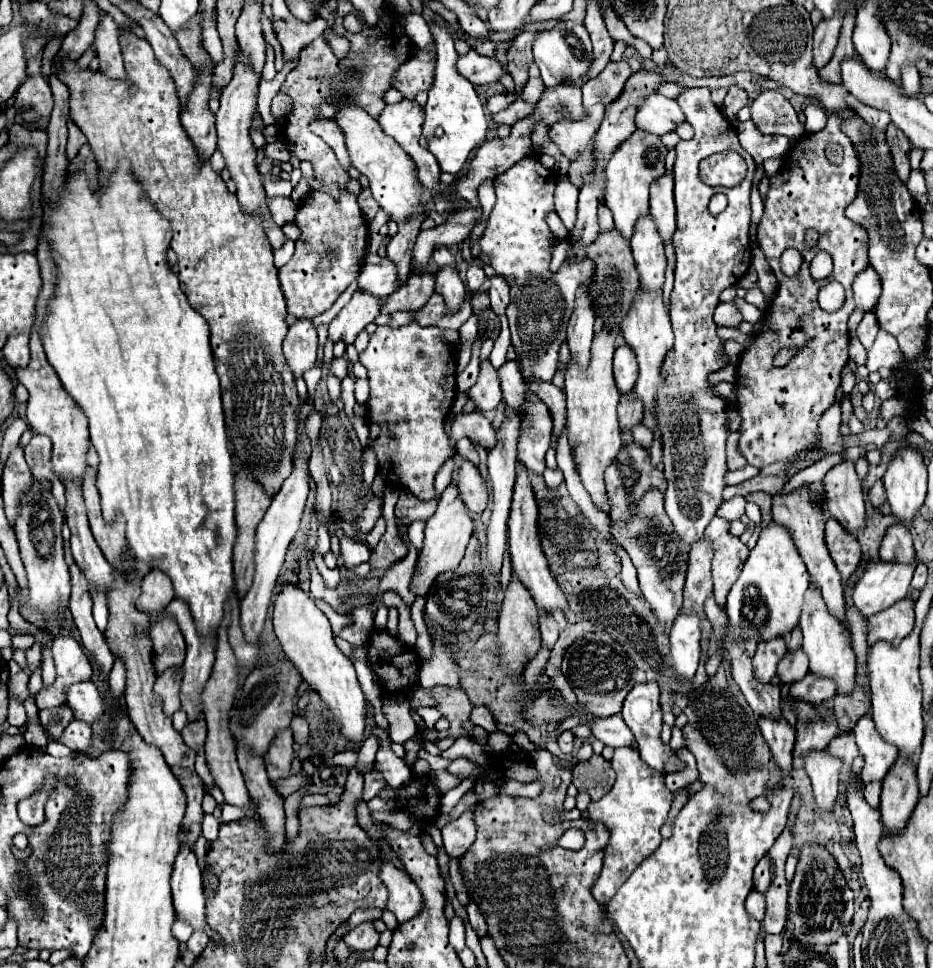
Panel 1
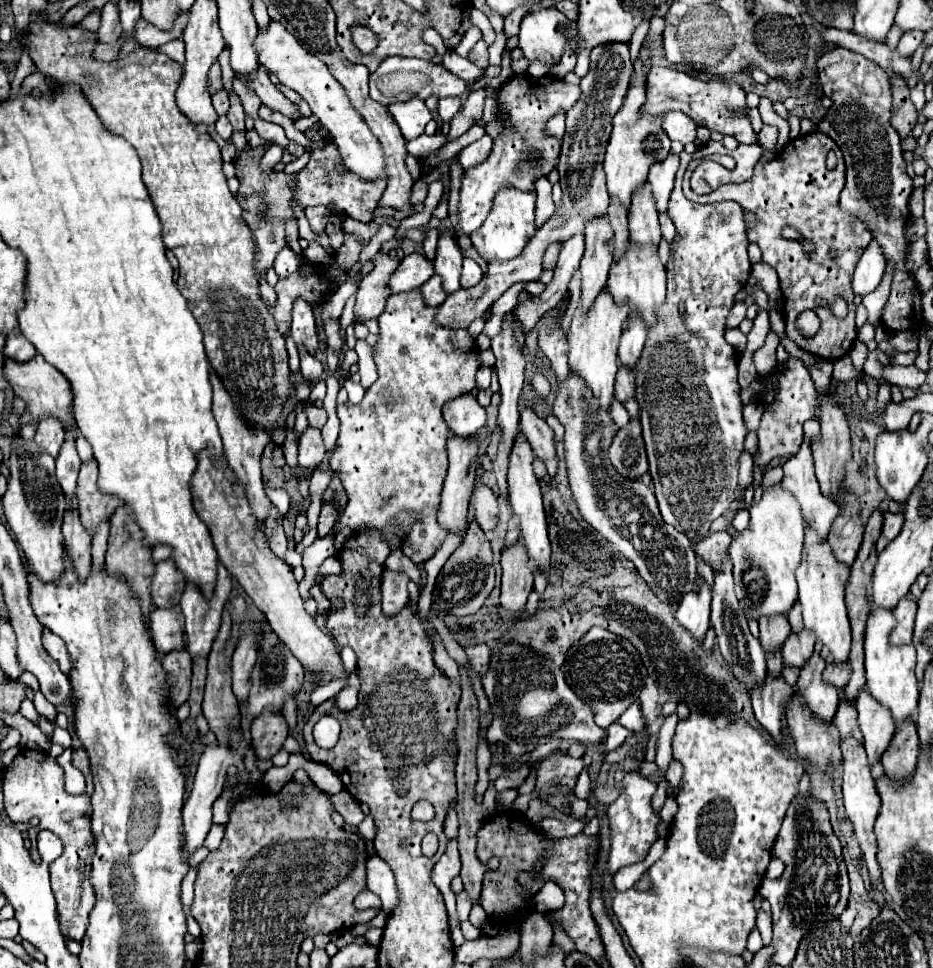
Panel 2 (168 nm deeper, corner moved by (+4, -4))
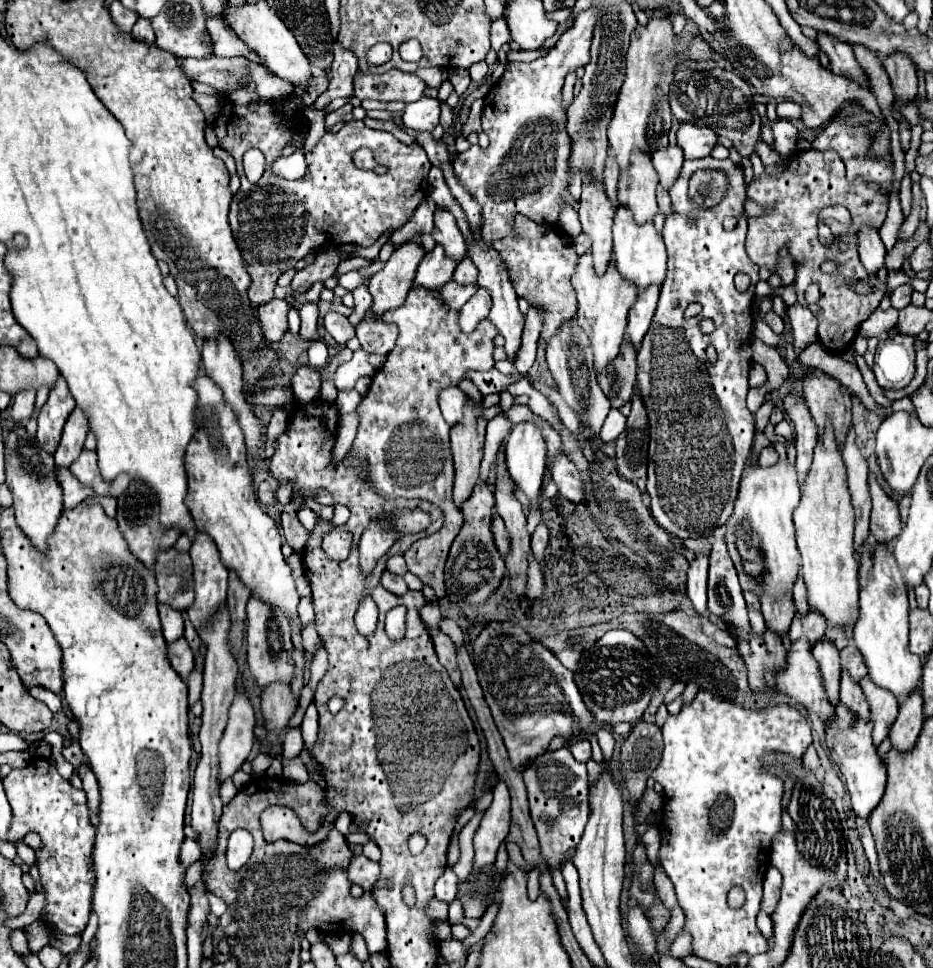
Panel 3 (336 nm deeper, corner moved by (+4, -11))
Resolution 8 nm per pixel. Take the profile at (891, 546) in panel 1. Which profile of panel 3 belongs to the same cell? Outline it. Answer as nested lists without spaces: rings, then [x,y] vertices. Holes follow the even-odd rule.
[[[870,473],[868,483],[870,483],[870,493],[872,493],[870,533],[882,543],[890,543],[902,529],[898,503],[886,495],[886,491],[878,485],[874,473]]]

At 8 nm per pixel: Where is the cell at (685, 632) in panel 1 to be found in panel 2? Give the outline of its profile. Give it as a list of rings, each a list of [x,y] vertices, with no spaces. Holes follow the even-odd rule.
[[[704,584],[700,592],[696,592],[696,588],[688,592],[682,598],[674,618],[682,628],[686,628],[692,634],[696,642],[702,642],[706,636],[706,630],[710,628],[710,590],[708,586]]]

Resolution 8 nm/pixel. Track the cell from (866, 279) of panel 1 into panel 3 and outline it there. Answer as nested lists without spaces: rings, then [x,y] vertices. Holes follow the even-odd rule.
[[[862,225],[856,237],[858,237],[858,255],[862,265],[868,269],[868,273],[876,273],[880,267],[884,267],[884,255],[886,255],[878,229]]]

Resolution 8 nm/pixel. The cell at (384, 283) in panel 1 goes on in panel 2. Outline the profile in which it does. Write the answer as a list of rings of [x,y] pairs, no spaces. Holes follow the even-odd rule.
[[[414,252],[400,262],[396,272],[392,272],[388,278],[388,290],[390,294],[396,294],[420,288],[420,284],[424,284],[424,280],[428,280],[432,274],[432,262],[424,254]]]

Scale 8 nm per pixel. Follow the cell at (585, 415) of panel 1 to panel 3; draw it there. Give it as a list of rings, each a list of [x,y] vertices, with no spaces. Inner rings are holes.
[[[590,249],[584,255],[580,255],[576,263],[576,273],[572,275],[572,285],[578,295],[578,323],[590,337],[592,353],[594,353],[594,367],[596,371],[602,371],[618,355],[620,343],[624,341],[628,311],[636,301],[638,289],[634,283],[630,283],[618,273],[614,261],[608,263],[608,269],[604,275],[596,275]]]

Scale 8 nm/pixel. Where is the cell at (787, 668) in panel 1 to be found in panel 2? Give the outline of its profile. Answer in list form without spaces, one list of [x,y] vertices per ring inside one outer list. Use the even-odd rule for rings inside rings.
[[[800,632],[800,634],[790,634],[788,640],[782,646],[782,658],[786,666],[796,666],[796,668],[804,668],[804,664],[812,658],[814,654],[814,642],[812,636],[808,636],[808,632]]]

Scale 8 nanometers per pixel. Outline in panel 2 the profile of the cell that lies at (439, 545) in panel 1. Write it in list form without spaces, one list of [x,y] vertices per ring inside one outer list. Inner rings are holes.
[[[458,436],[448,440],[448,474],[444,480],[442,488],[442,500],[438,508],[438,524],[448,532],[448,534],[458,534],[464,538],[466,534],[466,520],[468,520],[468,496],[472,494],[474,488],[474,478],[476,478],[476,468],[478,468],[478,442],[474,440],[460,440]]]

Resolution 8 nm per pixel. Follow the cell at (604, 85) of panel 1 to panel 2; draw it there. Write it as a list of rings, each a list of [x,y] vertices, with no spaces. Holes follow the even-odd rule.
[[[643,21],[638,28],[636,28],[629,45],[630,57],[633,64],[635,64],[639,51],[646,38],[650,26],[649,21]]]

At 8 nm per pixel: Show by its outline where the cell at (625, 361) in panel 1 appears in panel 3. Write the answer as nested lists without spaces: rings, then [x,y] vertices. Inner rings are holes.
[[[660,285],[646,287],[644,291],[638,293],[638,299],[630,309],[628,327],[626,327],[626,341],[630,341],[636,347],[640,347],[642,337],[646,335],[646,331],[650,327],[650,321],[654,317],[656,305],[658,305],[658,297],[660,297]]]

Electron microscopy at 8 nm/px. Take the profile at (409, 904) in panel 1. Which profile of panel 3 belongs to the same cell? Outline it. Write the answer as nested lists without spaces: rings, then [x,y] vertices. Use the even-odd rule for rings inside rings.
[[[354,855],[348,865],[348,879],[354,885],[360,885],[364,891],[370,891],[378,879],[380,865],[370,861],[366,855]]]

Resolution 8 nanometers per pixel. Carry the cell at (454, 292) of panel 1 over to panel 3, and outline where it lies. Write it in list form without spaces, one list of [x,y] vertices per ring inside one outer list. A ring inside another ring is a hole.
[[[436,207],[434,211],[434,229],[430,233],[436,243],[440,243],[446,249],[446,255],[462,261],[466,257],[466,243],[464,237],[456,225],[456,219],[450,211]]]

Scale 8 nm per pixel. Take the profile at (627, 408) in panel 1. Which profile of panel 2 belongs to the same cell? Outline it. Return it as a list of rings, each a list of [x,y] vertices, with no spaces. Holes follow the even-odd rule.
[[[620,368],[616,376],[616,400],[626,402],[636,396],[636,384],[634,384],[634,372],[628,368]]]

